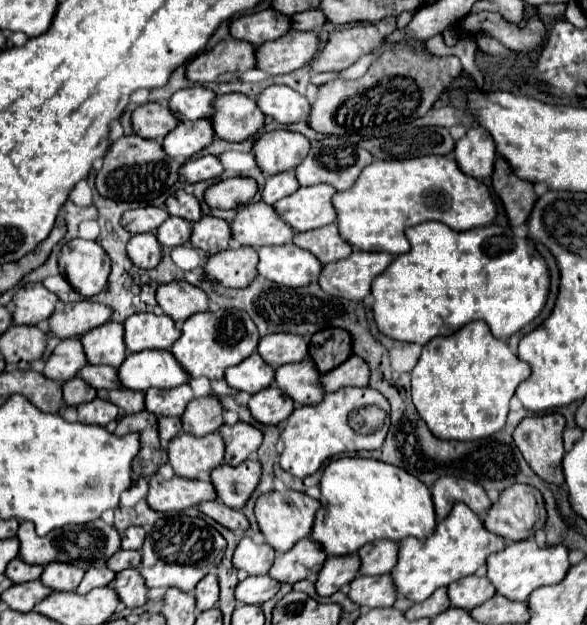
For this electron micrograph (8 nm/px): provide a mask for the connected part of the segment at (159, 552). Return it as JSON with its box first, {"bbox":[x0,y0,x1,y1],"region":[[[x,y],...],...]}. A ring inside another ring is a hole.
{"bbox":[139,514,225,592],"region":[[[183,514],[163,516],[153,524],[153,530],[143,542],[139,574],[143,576],[147,588],[179,588],[183,592],[193,592],[197,582],[221,562],[225,546],[225,538],[201,518]]]}

